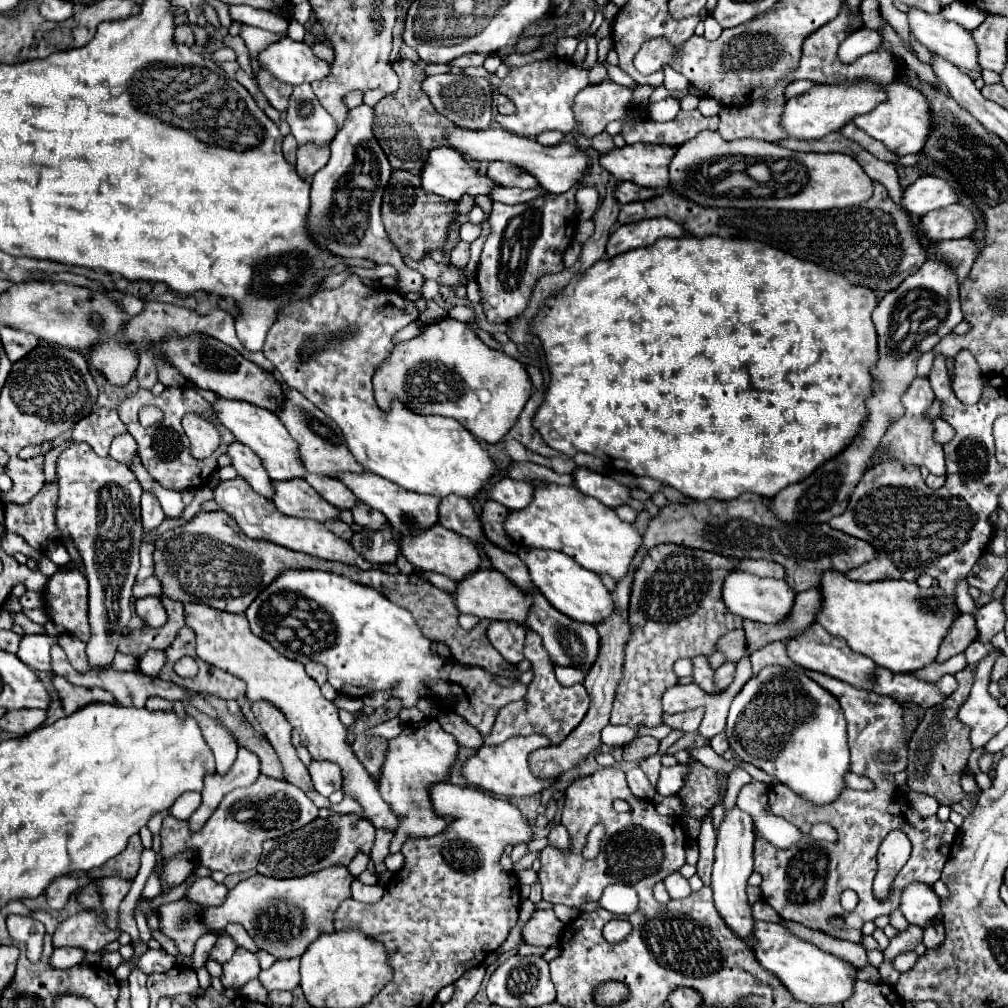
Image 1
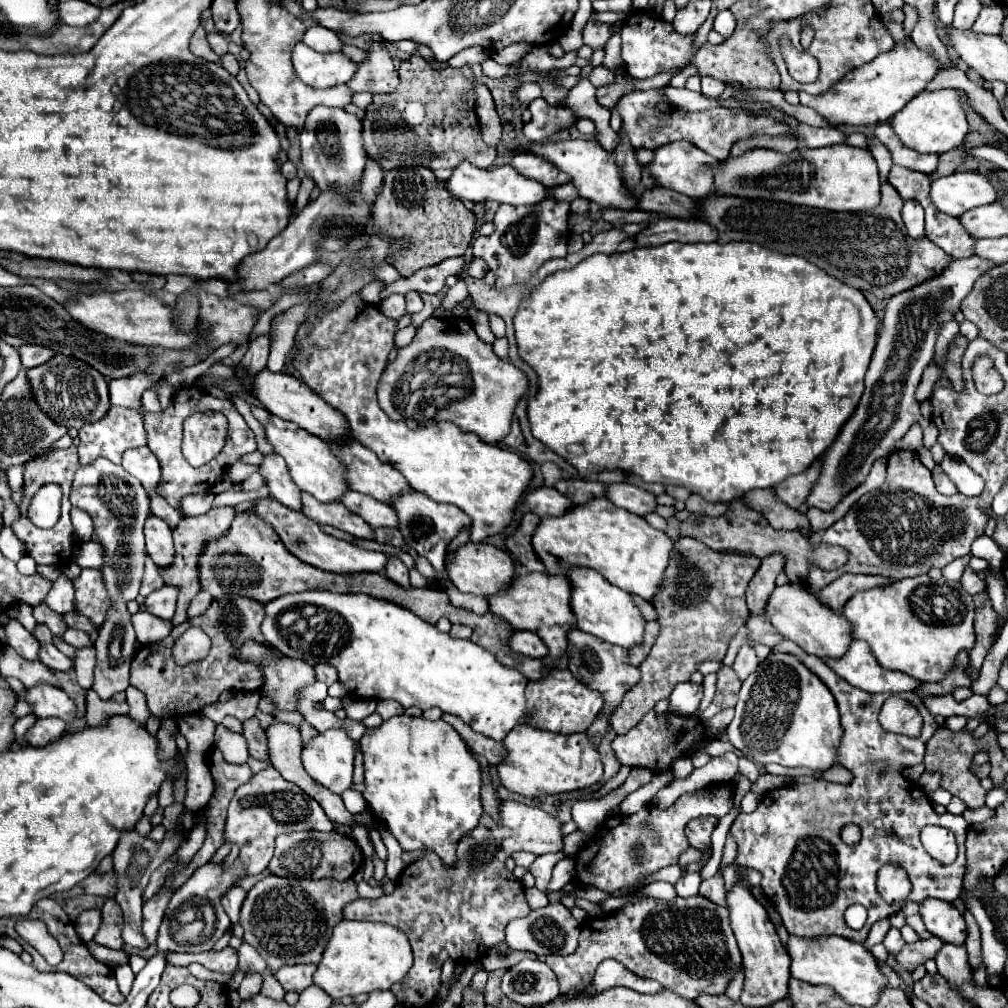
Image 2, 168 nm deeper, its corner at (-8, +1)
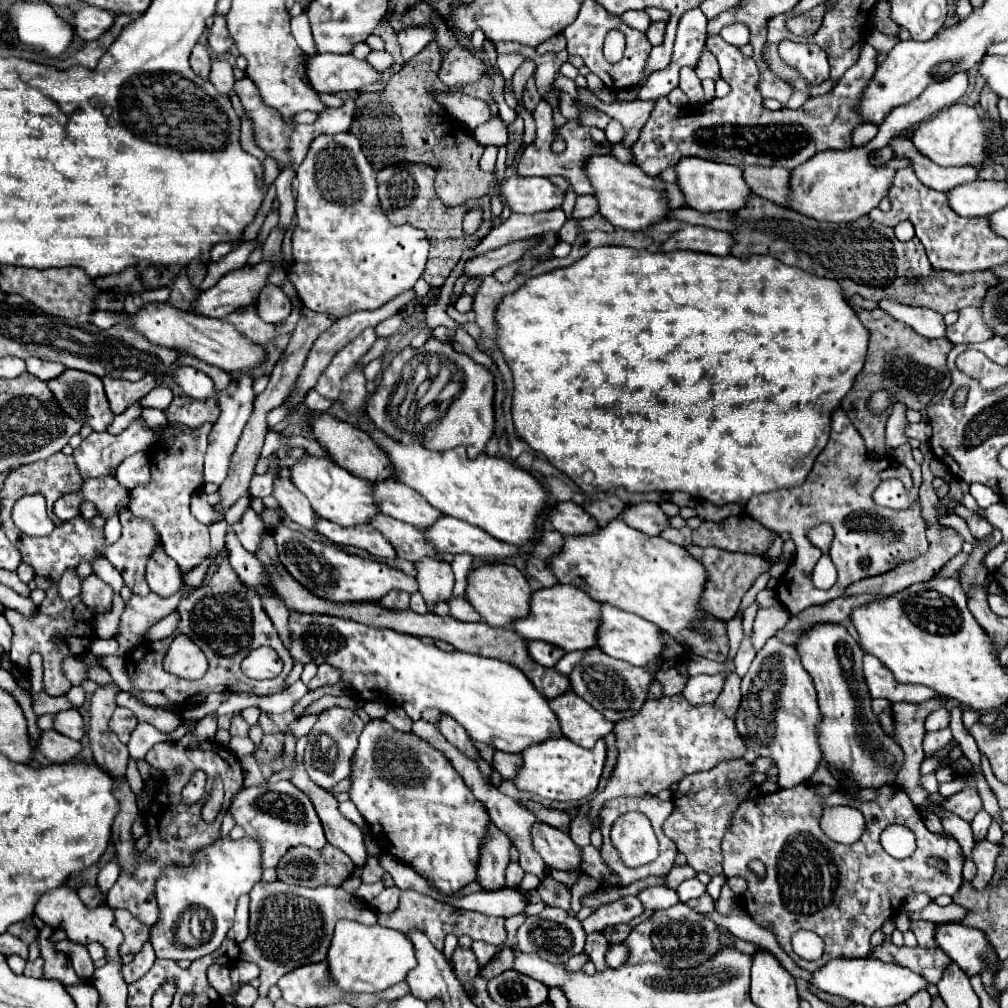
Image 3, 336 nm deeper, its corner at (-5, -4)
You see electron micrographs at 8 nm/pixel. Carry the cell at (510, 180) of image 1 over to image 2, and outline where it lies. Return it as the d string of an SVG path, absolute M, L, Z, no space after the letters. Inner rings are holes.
M532 153L514 155L512 167L522 175L530 175L532 179L538 179L546 187L570 183L570 175L566 175L564 171L558 171L558 167L554 167L550 161L538 157L538 155L532 155Z

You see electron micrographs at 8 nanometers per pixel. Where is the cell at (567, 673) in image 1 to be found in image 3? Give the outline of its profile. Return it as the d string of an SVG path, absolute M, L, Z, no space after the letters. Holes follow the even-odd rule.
M555 584L551 588L539 588L531 596L531 612L527 618L517 618L513 630L525 640L543 640L563 652L587 650L595 646L595 628L599 622L599 602L591 600L583 590L567 584Z

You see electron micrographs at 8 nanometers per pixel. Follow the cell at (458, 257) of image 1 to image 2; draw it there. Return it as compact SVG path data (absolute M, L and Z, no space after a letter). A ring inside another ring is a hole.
M472 259L468 265L466 265L466 275L468 277L476 277L476 279L484 279L484 275L488 273L488 267L486 267L486 263L482 261L482 259Z

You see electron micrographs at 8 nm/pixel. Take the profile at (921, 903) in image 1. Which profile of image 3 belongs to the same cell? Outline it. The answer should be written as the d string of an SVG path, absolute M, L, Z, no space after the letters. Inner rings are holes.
M943 922L935 928L935 940L943 952L949 954L969 976L981 974L989 942L983 932L963 926L959 922Z

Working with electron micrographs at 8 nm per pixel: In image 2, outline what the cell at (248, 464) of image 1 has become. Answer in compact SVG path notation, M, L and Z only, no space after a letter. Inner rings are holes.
M276 453L266 455L264 463L260 465L260 473L268 479L268 489L276 501L296 511L302 509L302 491L298 491L298 487L292 483L290 473L286 471L286 461L282 457L278 457Z

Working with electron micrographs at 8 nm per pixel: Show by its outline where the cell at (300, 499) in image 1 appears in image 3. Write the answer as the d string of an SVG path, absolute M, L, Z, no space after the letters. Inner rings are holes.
M317 518L315 530L335 544L355 546L355 548L367 550L379 558L395 558L393 546L375 528L371 528L371 524L357 524L351 528L343 528L339 524L331 524L329 520Z

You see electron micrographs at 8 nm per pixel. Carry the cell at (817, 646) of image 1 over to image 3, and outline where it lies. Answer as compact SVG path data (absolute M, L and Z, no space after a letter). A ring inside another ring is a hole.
M871 654L863 656L863 674L871 698L885 698L891 702L923 702L937 696L937 692L927 686L897 682L893 674Z

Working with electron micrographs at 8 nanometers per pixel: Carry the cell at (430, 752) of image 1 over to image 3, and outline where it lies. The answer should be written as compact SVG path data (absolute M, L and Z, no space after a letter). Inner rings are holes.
M371 720L359 736L349 796L361 816L369 822L373 836L385 854L399 858L421 876L431 878L439 890L455 892L475 880L479 840L487 830L489 816L485 806L473 796L461 774L447 760L449 758L441 750L433 748L425 740L419 740L417 734L399 732L387 720Z

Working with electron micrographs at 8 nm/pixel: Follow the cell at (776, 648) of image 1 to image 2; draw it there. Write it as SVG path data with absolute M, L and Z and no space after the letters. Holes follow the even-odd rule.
M788 639L772 651L796 655L826 683L840 709L840 723L844 729L840 753L860 753L860 769L856 769L856 777L850 785L814 781L808 785L788 783L780 789L768 791L752 813L740 813L730 827L730 835L738 843L736 865L746 865L762 873L762 891L776 905L788 933L798 937L840 935L844 939L864 943L872 923L902 909L902 903L890 905L876 891L876 875L880 867L888 863L904 867L912 881L912 891L906 901L922 901L928 897L948 903L956 901L960 897L962 877L966 871L964 831L968 831L968 823L964 817L952 813L934 813L926 793L914 789L915 786L902 777L904 765L922 763L926 743L938 729L936 719L926 711L922 699L916 693L900 695L910 701L924 719L920 737L888 733L878 723L880 707L888 695L870 695L850 687L850 683L838 677L822 659L804 653ZM848 823L858 825L862 833L862 839L854 845L846 845L840 839L840 829ZM926 825L940 825L956 835L958 857L952 865L942 865L924 851L920 831ZM852 903L860 903L868 909L868 921L862 931L850 929L844 921L844 911Z

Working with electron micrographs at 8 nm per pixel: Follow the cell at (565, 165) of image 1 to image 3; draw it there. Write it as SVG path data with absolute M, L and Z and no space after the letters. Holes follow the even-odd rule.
M599 154L585 158L583 172L589 178L591 186L595 188L595 198L599 202L599 214L605 216L615 228L623 230L645 230L657 220L665 218L669 212L665 200L665 184L659 178L651 178L641 172L635 164L623 164L613 154Z

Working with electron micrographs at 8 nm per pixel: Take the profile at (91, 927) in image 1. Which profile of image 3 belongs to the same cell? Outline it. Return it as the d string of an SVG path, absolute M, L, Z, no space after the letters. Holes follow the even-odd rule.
M115 910L115 924L125 936L123 944L119 946L119 954L125 956L129 952L131 954L139 952L139 948L149 938L149 934L145 934L145 930L149 932L149 928L145 924L139 924L139 920L135 920L127 910Z

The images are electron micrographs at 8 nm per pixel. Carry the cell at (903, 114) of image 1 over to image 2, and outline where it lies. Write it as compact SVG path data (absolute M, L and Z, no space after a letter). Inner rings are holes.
M942 89L942 91L922 91L922 95L916 95L902 111L898 111L890 125L900 137L900 141L916 149L918 153L936 153L942 155L946 151L952 151L960 147L968 135L968 119L966 109L962 105L962 93L958 89Z

